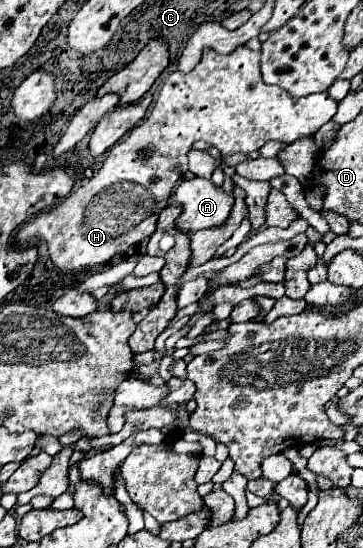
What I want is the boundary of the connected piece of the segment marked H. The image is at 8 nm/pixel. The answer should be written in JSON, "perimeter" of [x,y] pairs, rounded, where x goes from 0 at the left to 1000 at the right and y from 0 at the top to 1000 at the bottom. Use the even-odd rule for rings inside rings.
{"perimeter":[[[678,84],[650,88],[650,95],[628,102],[606,102],[595,95],[562,95],[556,109],[518,135],[485,128],[474,131],[430,179],[430,190],[413,212],[364,234],[325,263],[309,266],[303,281],[287,288],[270,318],[242,328],[242,336],[204,347],[171,372],[143,376],[138,387],[116,387],[83,405],[72,405],[50,427],[44,445],[72,445],[83,438],[127,442],[138,474],[154,493],[226,493],[270,482],[303,478],[320,464],[347,464],[358,453],[380,449],[391,438],[413,434],[430,420],[435,391],[463,376],[463,358],[479,339],[501,328],[501,318],[518,312],[518,274],[529,259],[562,255],[595,266],[612,281],[639,277],[705,277],[738,255],[766,255],[782,263],[810,259],[832,248],[860,248],[926,208],[931,186],[887,172],[848,172],[826,182],[804,182],[782,161],[738,157],[716,135],[716,95],[694,95]]]}

